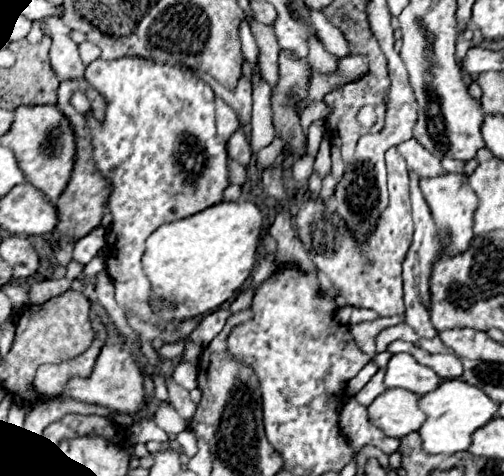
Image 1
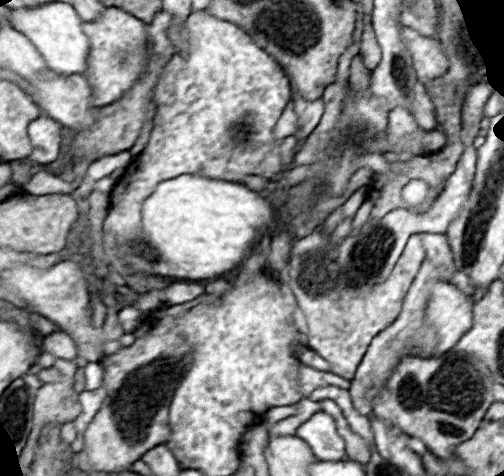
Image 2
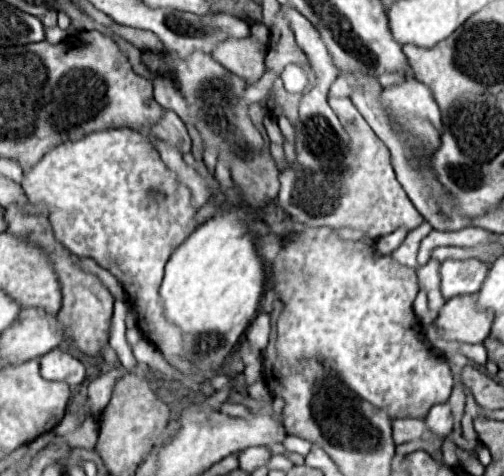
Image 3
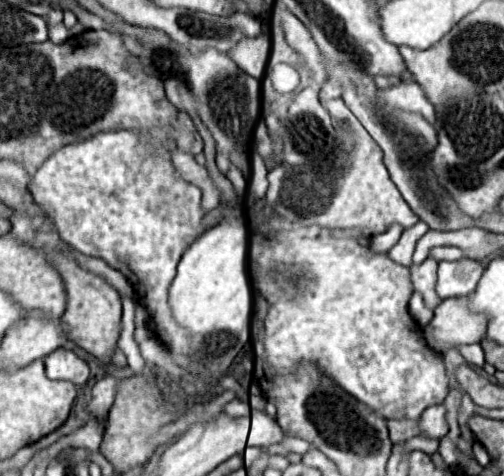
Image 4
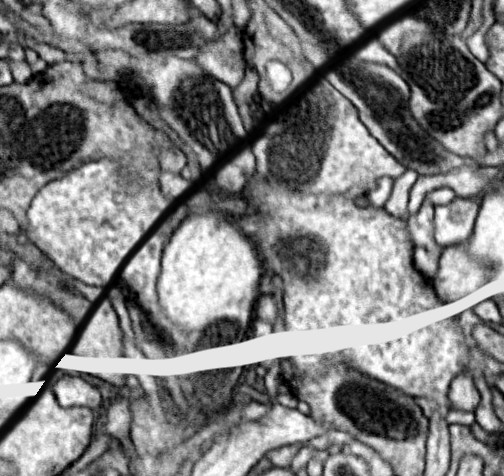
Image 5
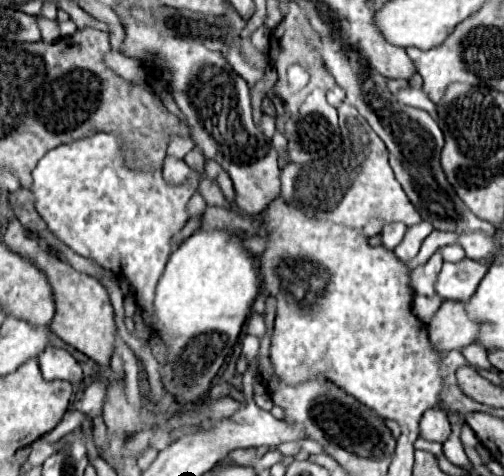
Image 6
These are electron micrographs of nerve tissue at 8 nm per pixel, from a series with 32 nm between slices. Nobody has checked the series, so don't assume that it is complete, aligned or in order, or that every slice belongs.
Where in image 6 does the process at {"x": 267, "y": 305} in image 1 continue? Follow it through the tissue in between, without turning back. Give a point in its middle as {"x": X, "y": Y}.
{"x": 356, "y": 327}

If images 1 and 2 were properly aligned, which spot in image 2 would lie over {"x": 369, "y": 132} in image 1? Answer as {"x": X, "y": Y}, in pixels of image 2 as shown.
{"x": 408, "y": 208}

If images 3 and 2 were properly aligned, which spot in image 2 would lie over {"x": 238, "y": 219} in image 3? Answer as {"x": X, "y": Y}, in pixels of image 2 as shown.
{"x": 261, "y": 214}

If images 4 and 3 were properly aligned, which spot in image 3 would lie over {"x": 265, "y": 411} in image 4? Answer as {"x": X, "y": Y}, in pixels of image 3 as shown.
{"x": 271, "y": 411}

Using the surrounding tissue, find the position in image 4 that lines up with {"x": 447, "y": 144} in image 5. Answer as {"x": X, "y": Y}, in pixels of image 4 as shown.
{"x": 463, "y": 203}

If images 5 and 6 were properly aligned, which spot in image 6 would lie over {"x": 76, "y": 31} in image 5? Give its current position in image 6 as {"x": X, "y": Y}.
{"x": 111, "y": 2}

